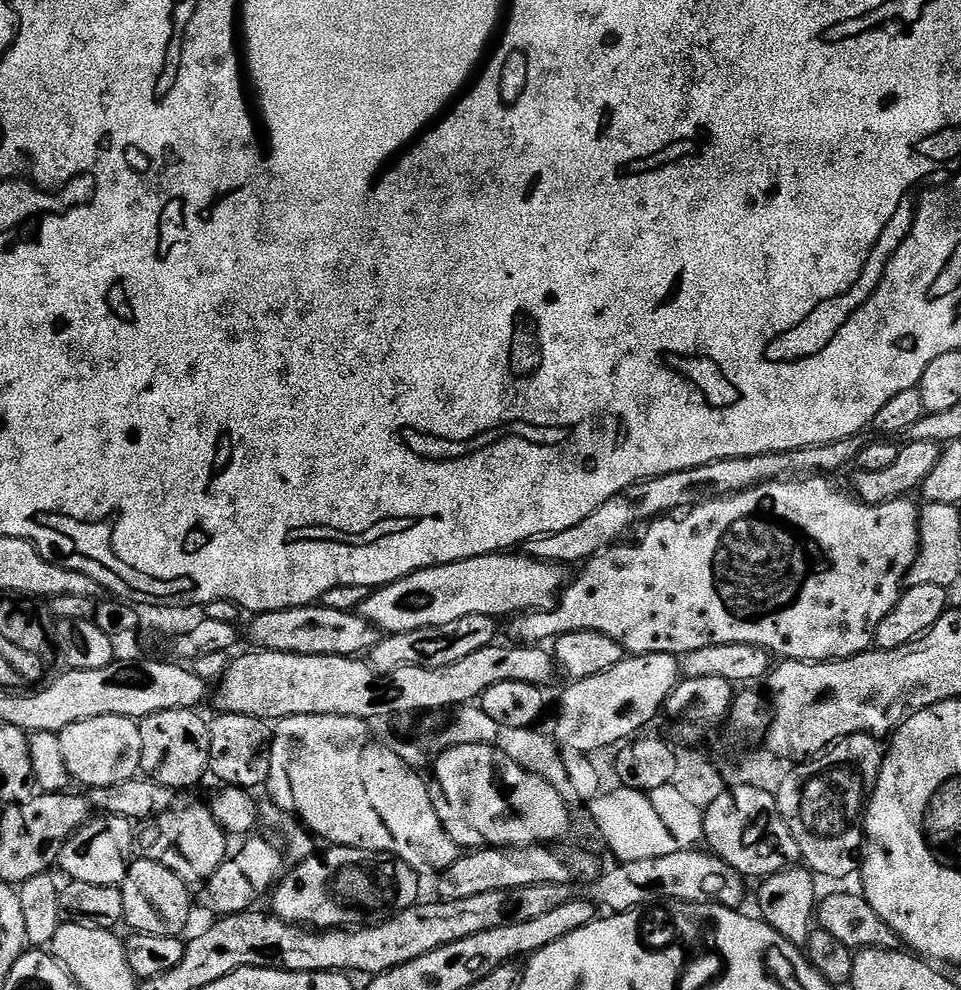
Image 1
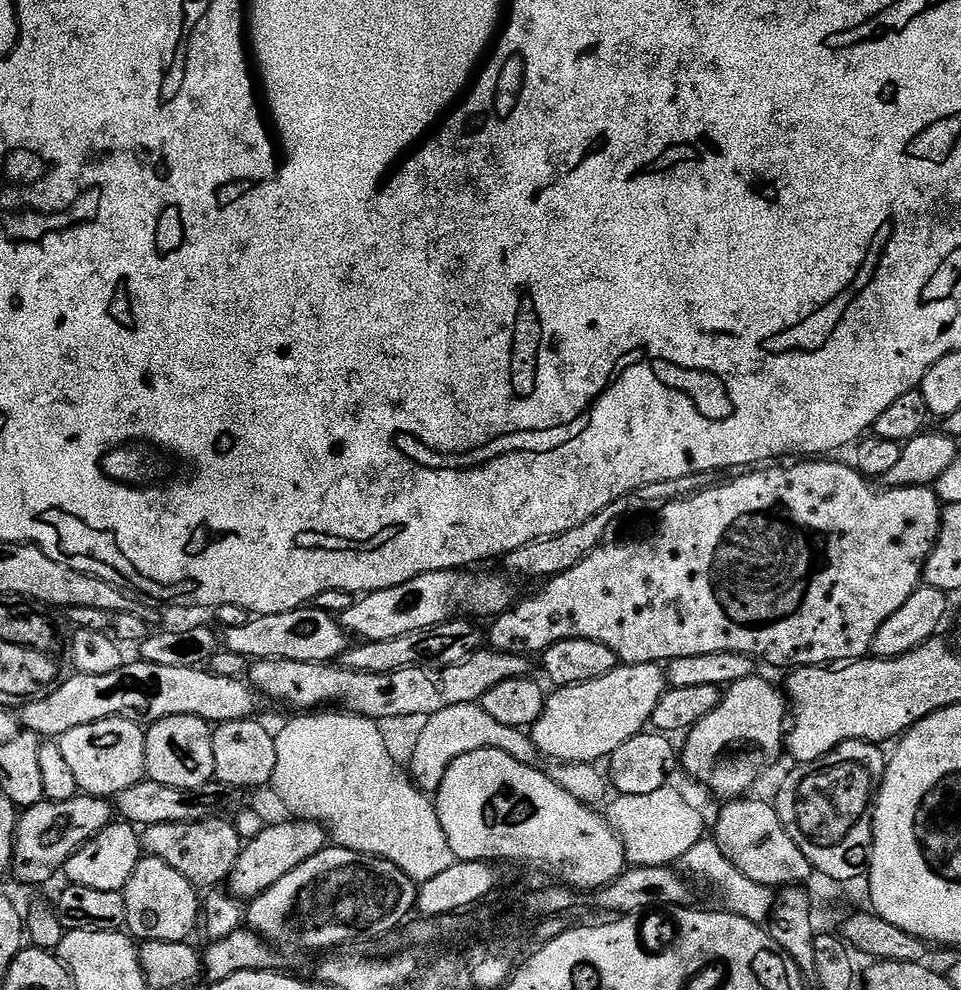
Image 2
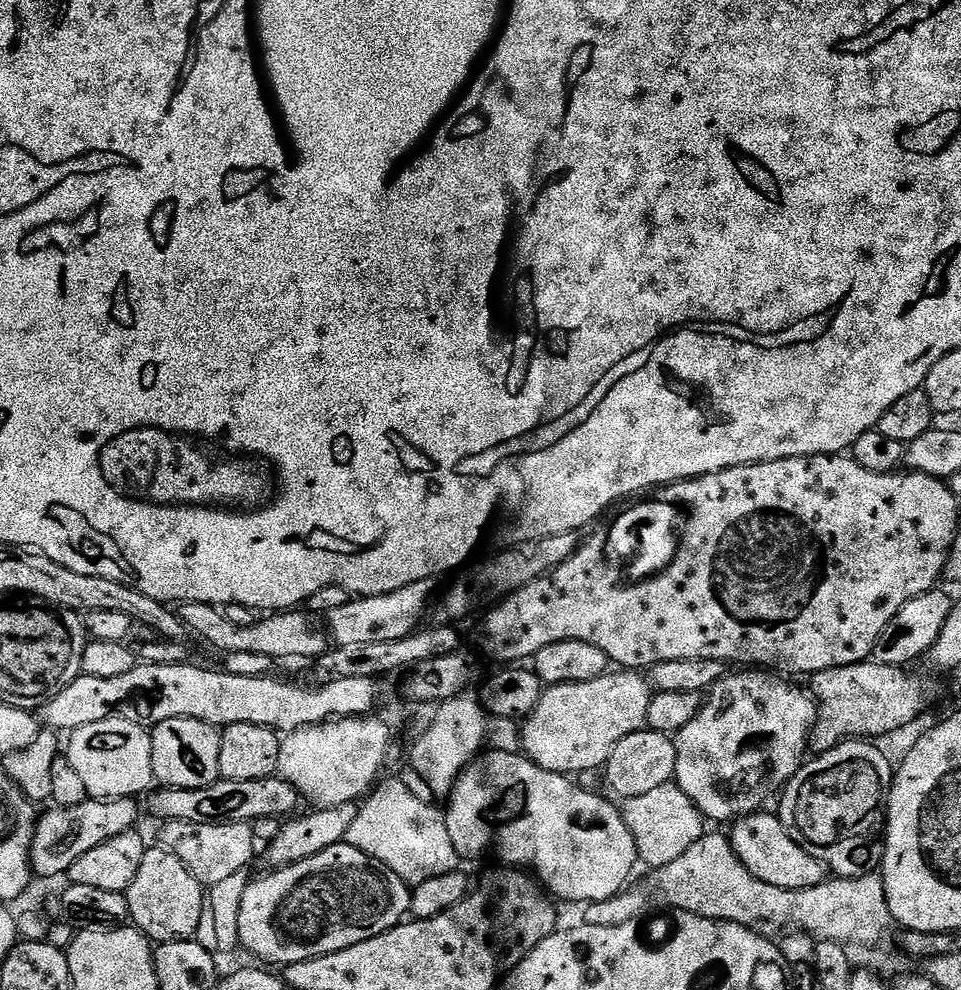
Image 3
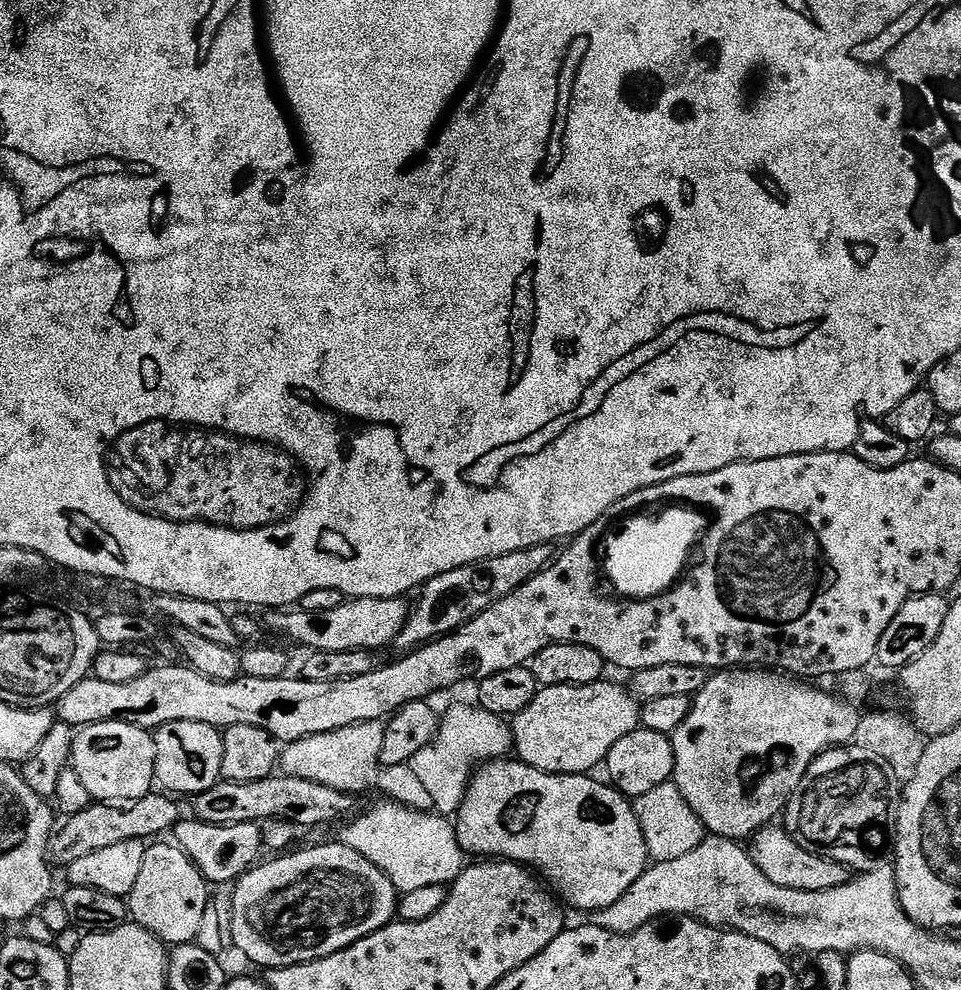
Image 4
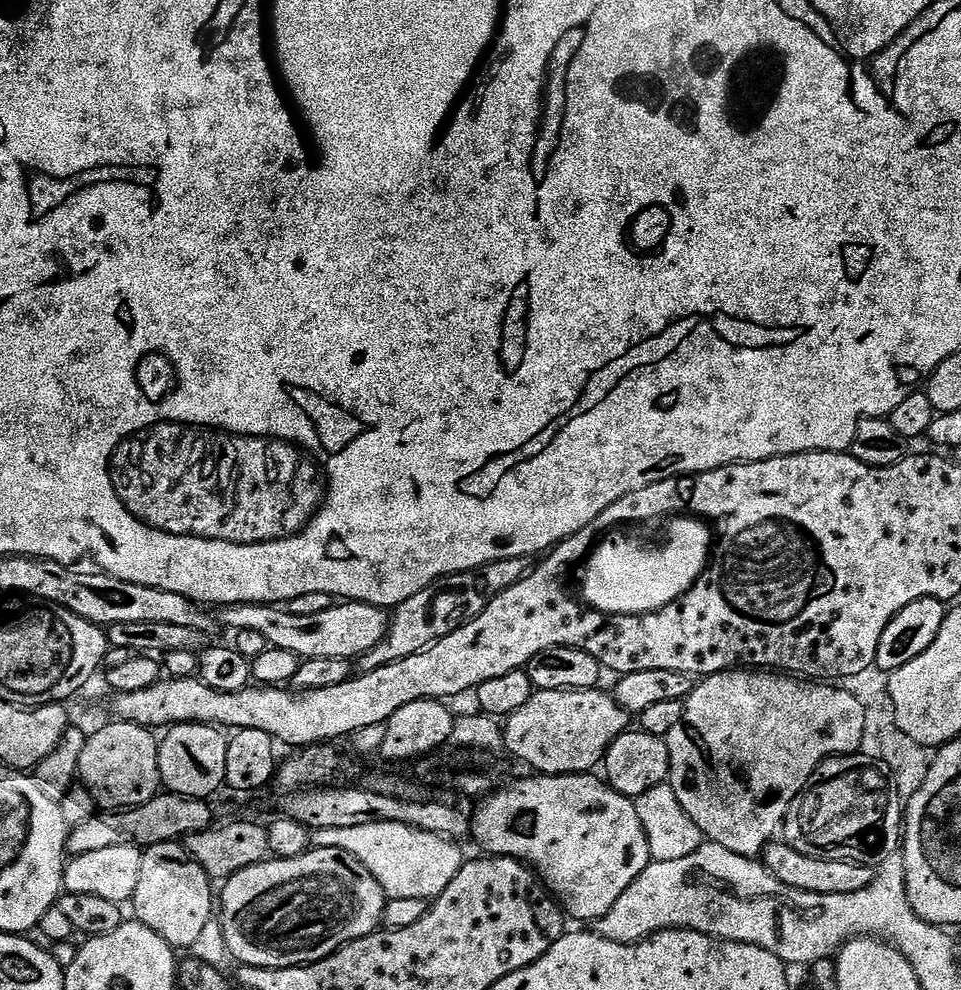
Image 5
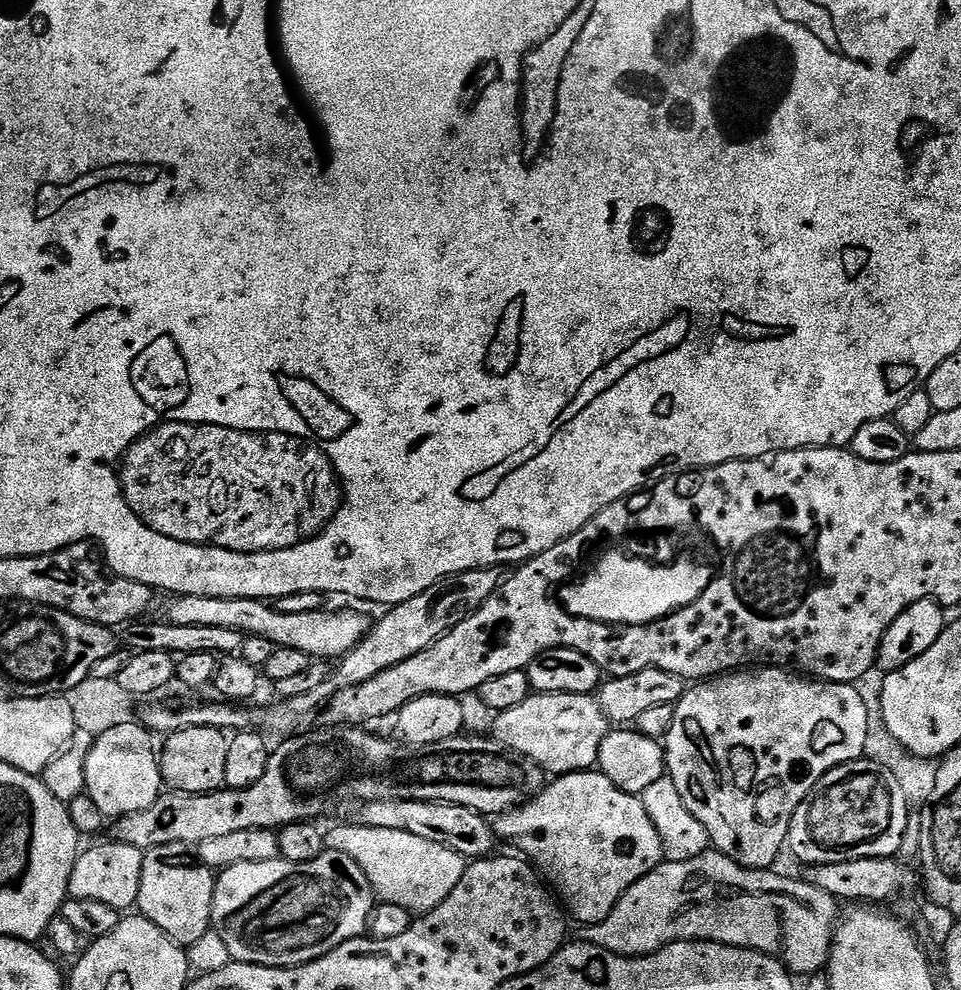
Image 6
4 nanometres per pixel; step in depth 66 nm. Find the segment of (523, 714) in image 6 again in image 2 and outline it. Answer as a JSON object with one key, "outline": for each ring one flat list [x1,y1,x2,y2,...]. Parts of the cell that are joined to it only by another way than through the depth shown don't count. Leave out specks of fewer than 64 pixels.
{"outline":[[620,664,610,674,602,678,594,678,590,682,572,684,568,688,556,688,545,699,544,709,538,722,532,725,532,740,545,757,553,756,556,762,574,764,596,764,611,756,622,742,630,742,640,732,649,727,654,706,658,706,658,698,666,691,666,672,659,664]]}

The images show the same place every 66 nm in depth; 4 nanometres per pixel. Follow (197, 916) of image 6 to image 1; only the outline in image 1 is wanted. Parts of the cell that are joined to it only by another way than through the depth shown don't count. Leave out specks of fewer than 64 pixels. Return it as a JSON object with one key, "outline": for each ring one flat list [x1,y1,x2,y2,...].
{"outline":[[133,859,128,866,128,873,120,888,124,903,124,924,133,933,142,935,160,935,183,937,184,927,192,916,192,896,189,885,184,883,174,870,166,870,153,860]]}

